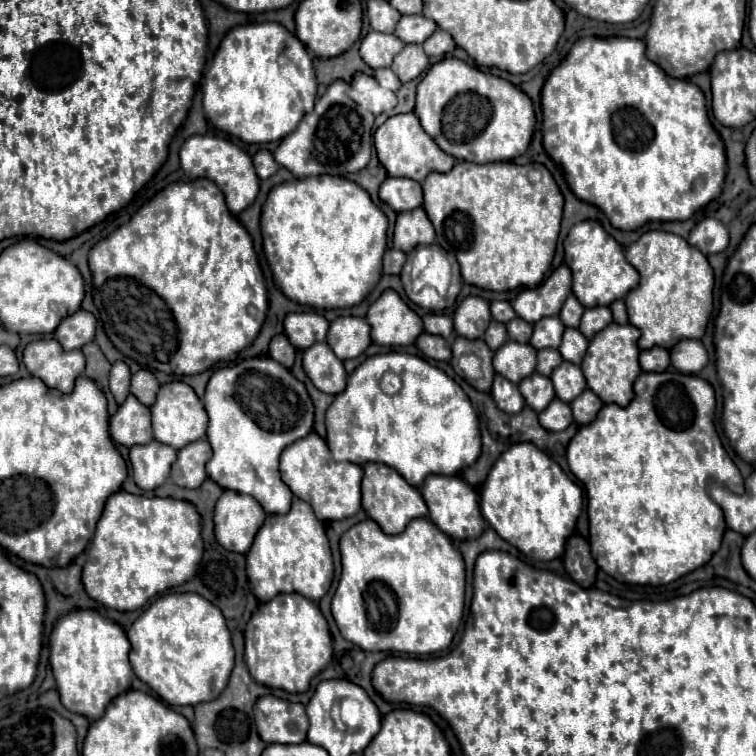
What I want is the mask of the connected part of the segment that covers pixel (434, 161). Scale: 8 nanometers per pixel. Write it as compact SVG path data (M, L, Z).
M403 113L403 115L393 115L389 117L373 135L375 139L375 149L381 165L387 169L389 177L409 177L417 179L419 183L425 181L425 177L433 171L445 173L451 171L455 165L455 159L447 153L443 153L429 135L425 135L419 119L415 113Z

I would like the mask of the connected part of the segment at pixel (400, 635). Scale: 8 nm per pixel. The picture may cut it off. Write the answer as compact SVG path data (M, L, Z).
M365 519L341 537L343 573L333 595L331 611L341 635L363 651L395 651L429 655L451 645L463 617L465 563L453 541L429 519L413 519L399 535L385 535L379 525Z

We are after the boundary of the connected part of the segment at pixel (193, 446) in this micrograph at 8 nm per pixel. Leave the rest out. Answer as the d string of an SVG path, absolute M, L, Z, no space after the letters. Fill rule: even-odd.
M205 439L189 443L187 447L179 449L179 457L171 467L171 481L179 487L197 489L207 479L205 463L209 459L211 459L211 447Z

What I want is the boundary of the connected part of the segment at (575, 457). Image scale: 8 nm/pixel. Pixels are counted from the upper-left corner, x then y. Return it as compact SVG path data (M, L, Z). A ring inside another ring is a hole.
M641 373L635 381L635 397L627 407L619 407L619 405L603 405L603 409L597 413L597 419L589 425L579 427L579 431L575 433L575 437L571 439L569 447L567 447L567 461L569 461L569 469L573 471L573 475L579 479L579 483L583 483L585 493L587 493L587 515L589 515L589 545L591 545L591 555L595 557L597 565L611 575L613 579L621 581L621 583L629 583L629 585L667 585L677 581L679 577L699 569L701 565L705 565L713 553L717 553L717 549L721 547L721 539L725 533L725 519L723 519L723 511L721 507L711 499L709 495L709 481L715 481L723 487L727 487L731 493L741 495L741 491L745 491L743 487L743 477L739 473L739 469L735 467L735 463L731 461L731 457L725 453L719 435L715 431L715 423L713 423L713 411L715 411L715 391L713 387L697 377L697 375L685 375L685 373ZM673 379L675 381L675 395L677 395L677 405L679 405L679 421L675 421L675 425L667 425L663 423L663 419L659 417L659 413L655 411L655 393L661 387L661 383Z

